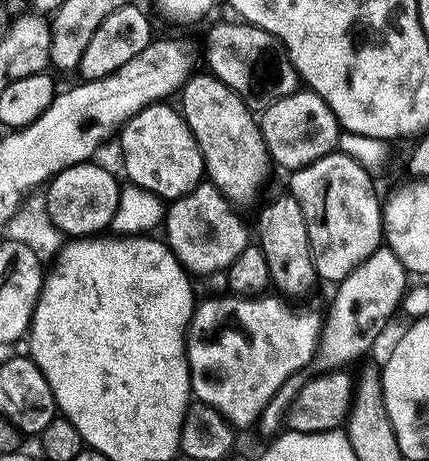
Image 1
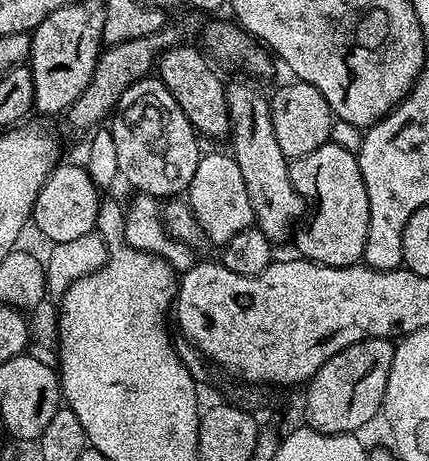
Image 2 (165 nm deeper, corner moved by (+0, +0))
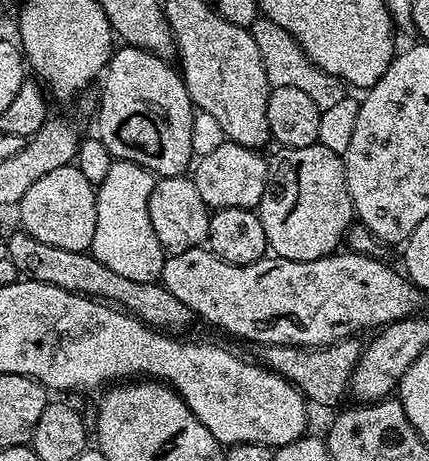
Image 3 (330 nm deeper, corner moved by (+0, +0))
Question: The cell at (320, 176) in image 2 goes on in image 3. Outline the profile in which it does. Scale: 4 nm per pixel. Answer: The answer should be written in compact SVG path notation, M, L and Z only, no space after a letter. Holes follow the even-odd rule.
M319 143L301 148L277 147L275 151L273 156L267 157L268 177L258 209L271 255L281 260L317 260L333 255L345 243L348 229L354 223L354 209L346 186L342 156Z

